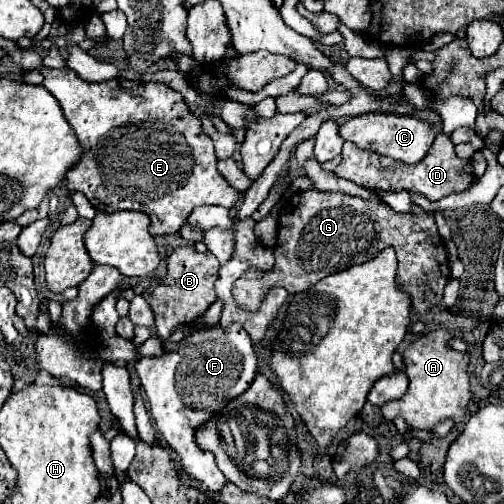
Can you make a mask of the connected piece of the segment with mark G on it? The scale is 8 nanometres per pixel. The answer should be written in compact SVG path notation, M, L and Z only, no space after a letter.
M310 189L294 193L280 211L274 269L270 273L248 271L248 275L236 283L232 293L244 303L244 307L256 311L260 299L264 299L264 291L270 287L284 287L288 293L308 291L322 277L360 265L386 247L394 247L398 253L396 283L408 291L406 295L412 299L412 311L416 315L426 315L442 301L444 287L450 279L448 253L436 231L434 213L424 211L418 205L412 205L410 213L396 213L378 197L360 199L334 191Z

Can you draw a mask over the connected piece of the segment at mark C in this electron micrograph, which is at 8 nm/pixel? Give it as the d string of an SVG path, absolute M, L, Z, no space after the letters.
M372 113L372 115L360 115L360 117L352 117L352 119L344 121L340 125L338 133L344 141L351 141L361 149L371 150L408 164L414 164L422 160L428 153L436 135L442 133L442 127L438 123L426 123L416 117Z

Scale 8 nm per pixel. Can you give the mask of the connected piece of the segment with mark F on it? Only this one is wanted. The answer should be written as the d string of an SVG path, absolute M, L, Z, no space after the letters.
M220 323L214 325L190 325L190 333L180 341L178 351L164 353L162 357L148 357L148 359L138 359L134 363L134 371L140 379L142 389L146 391L146 397L150 401L150 413L154 417L154 423L160 431L160 435L166 439L166 443L182 457L184 471L198 479L208 491L220 491L226 485L226 479L222 471L214 463L214 455L208 455L206 451L200 451L196 447L196 427L210 417L214 417L230 399L246 391L256 375L256 353L252 349L252 341L248 333L238 325L232 323L228 327L222 327Z

